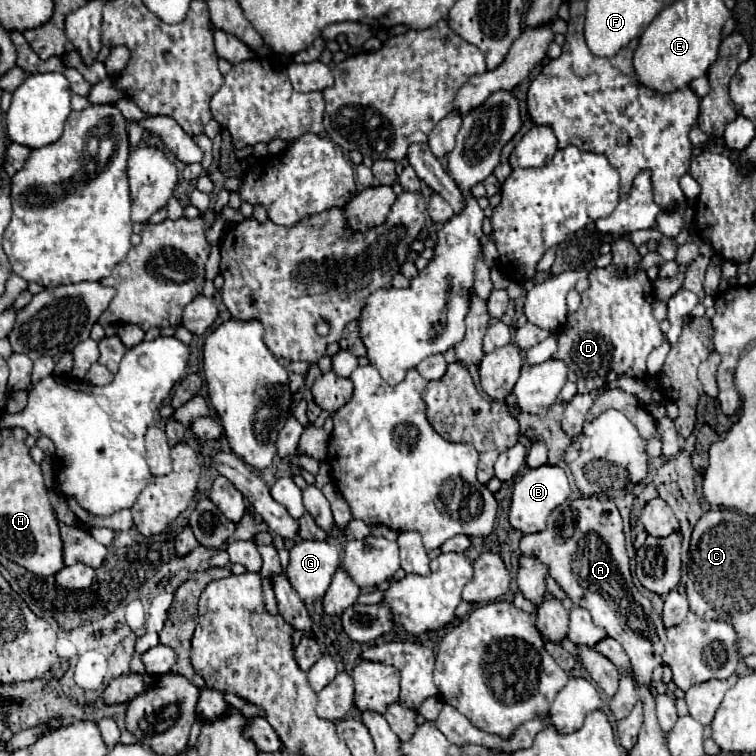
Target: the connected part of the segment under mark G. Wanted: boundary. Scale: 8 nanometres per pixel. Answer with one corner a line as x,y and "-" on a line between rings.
300,541
290,549
290,563
284,571
306,605
322,599
334,571
340,567
338,549
328,541

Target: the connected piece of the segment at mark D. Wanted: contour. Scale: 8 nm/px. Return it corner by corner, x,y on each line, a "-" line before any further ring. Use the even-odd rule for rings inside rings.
616,237
612,243
612,263
608,267
594,267
590,269
588,281
590,287
582,293
580,307
568,315
566,323
558,331
558,351
554,353
554,359
560,359
568,367
568,381
576,383
578,393
592,393
602,389
608,381
614,381
618,377
634,377
634,379
646,379
646,359
652,353
654,347
660,347
664,341
664,333
660,331
660,323
652,315
652,303
654,303
654,289
644,269
640,269
640,253
638,247
626,239
-
622,271
634,271
630,277
622,277

